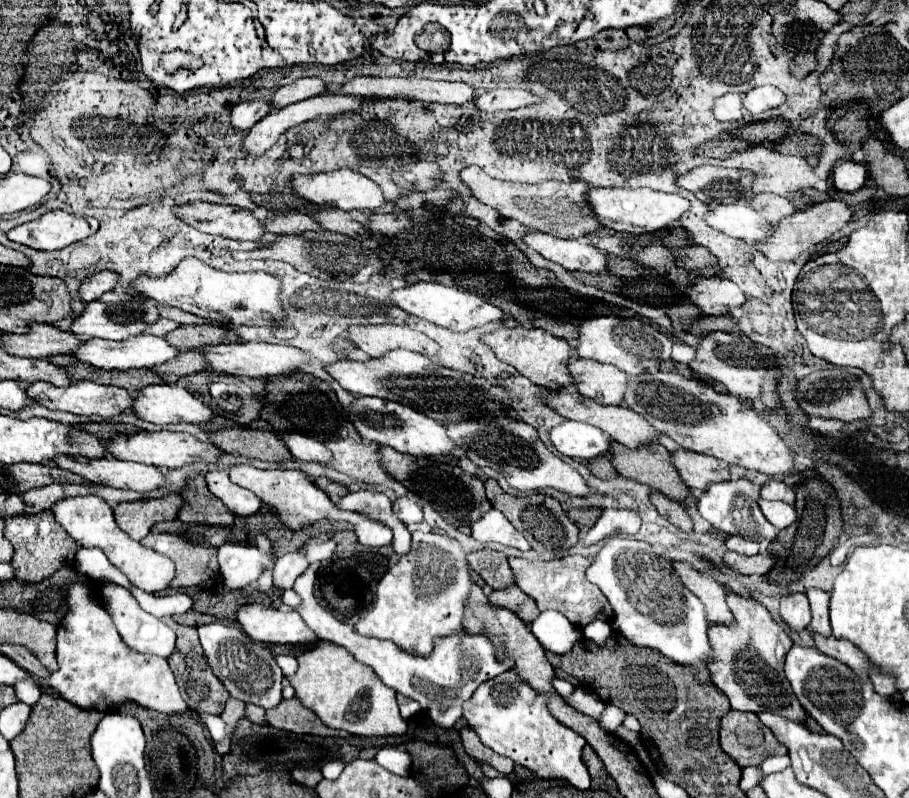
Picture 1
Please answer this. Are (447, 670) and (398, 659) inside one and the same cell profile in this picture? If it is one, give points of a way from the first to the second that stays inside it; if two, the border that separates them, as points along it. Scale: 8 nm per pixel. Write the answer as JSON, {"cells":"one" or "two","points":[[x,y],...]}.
{"cells":"one","points":[[423,666]]}

